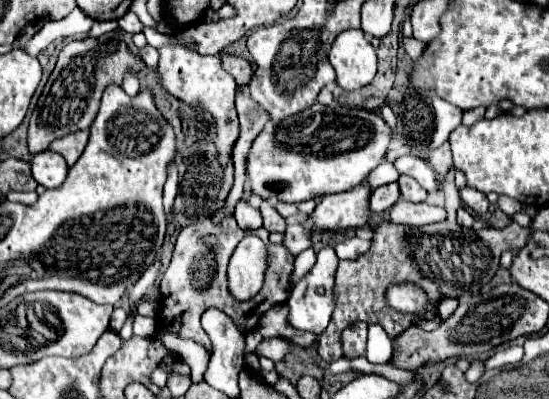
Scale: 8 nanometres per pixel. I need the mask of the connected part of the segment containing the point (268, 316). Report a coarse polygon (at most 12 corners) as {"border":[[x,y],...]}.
{"border":[[288,303],[268,309],[258,323],[264,339],[282,337],[308,347],[316,335],[294,329]]}

